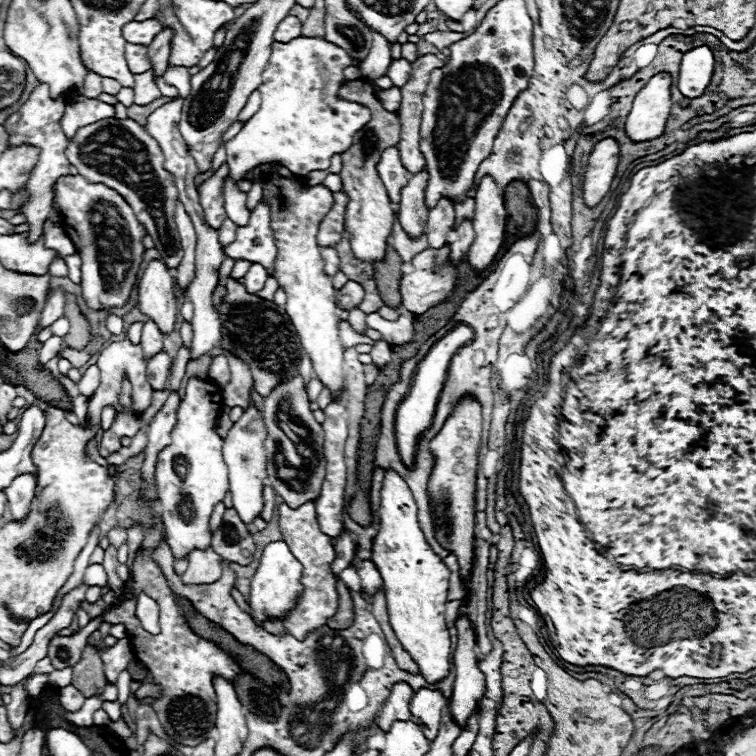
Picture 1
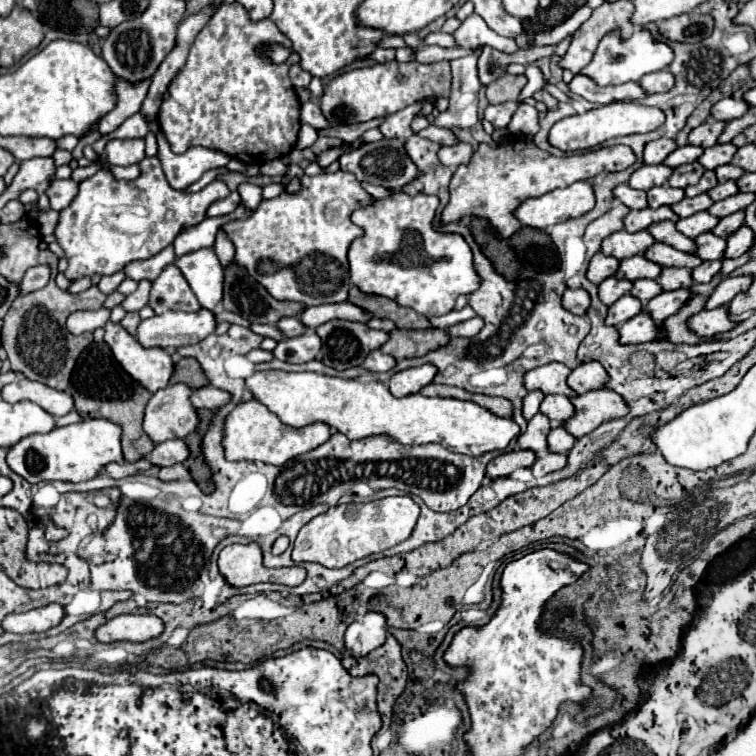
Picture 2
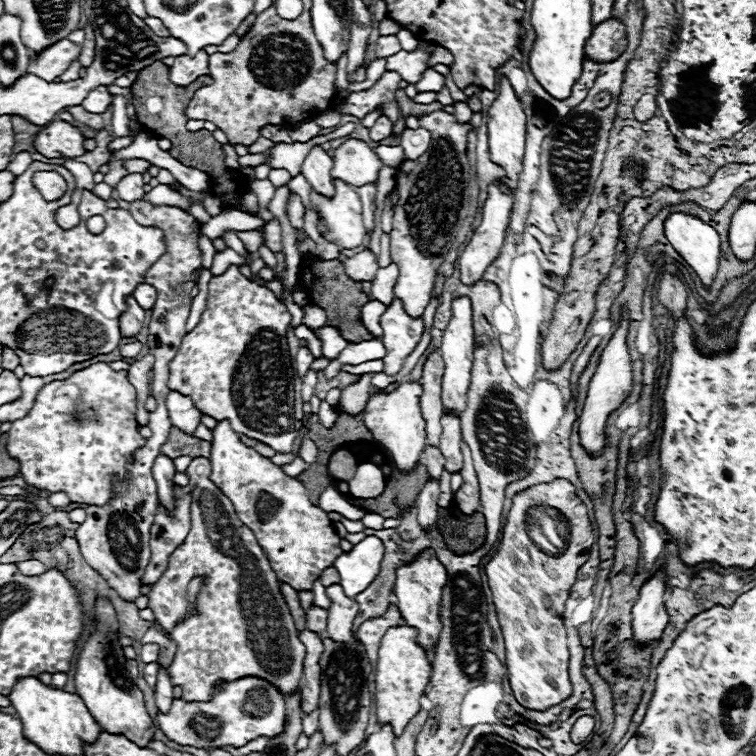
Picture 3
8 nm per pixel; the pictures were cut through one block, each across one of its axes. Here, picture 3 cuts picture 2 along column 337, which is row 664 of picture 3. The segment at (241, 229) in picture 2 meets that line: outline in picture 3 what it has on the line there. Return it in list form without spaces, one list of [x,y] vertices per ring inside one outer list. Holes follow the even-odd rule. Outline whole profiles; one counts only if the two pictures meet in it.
[[[194,458],[186,474],[190,478],[192,492],[192,528],[186,540],[168,556],[168,568],[160,580],[150,586],[148,594],[148,606],[154,610],[156,622],[162,624],[178,644],[174,662],[168,668],[172,674],[172,684],[184,688],[184,700],[208,702],[218,692],[218,682],[234,682],[246,676],[256,676],[274,684],[280,694],[290,696],[300,690],[306,650],[298,638],[300,632],[296,630],[292,614],[280,592],[280,580],[270,568],[270,562],[264,550],[258,546],[252,530],[238,520],[232,502],[212,484],[210,460]],[[194,578],[202,578],[202,584],[196,602],[190,604],[188,584]]]

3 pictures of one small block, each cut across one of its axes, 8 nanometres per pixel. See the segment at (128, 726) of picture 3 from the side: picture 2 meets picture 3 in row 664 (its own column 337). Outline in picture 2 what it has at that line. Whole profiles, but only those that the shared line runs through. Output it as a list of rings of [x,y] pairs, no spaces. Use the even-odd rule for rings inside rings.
[[[386,62],[374,64],[370,68],[358,68],[336,76],[326,88],[320,98],[320,110],[330,126],[334,124],[358,124],[368,122],[374,118],[384,118],[394,114],[408,104],[414,104],[422,98],[448,98],[450,96],[450,62],[436,62],[436,64],[420,64],[412,62]]]

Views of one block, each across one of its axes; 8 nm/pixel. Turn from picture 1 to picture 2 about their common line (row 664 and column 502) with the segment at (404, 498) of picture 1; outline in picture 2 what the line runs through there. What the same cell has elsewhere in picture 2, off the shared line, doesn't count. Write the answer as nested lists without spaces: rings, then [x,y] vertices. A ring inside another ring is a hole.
[[[266,370],[248,376],[246,386],[258,402],[262,402],[282,420],[282,424],[300,428],[312,422],[324,422],[350,440],[386,434],[400,444],[438,442],[458,454],[482,456],[492,450],[504,450],[510,440],[520,434],[520,428],[514,424],[514,420],[498,418],[474,402],[462,402],[454,398],[426,398],[420,394],[394,398],[386,384],[376,380],[360,382],[316,372]]]

